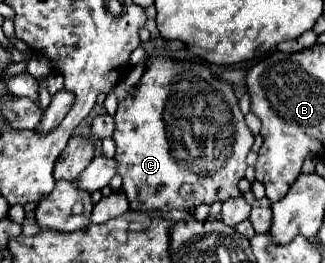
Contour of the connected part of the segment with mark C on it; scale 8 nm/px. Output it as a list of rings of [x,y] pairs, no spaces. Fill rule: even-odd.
[[[153,57],[153,59],[151,59],[151,61],[149,61],[149,65],[147,65],[147,71],[145,71],[145,73],[143,73],[143,77],[141,77],[141,81],[139,81],[139,85],[137,85],[137,87],[135,87],[135,89],[133,89],[133,93],[131,93],[131,95],[129,95],[129,97],[127,97],[127,99],[125,99],[125,101],[121,101],[121,103],[119,103],[119,107],[117,107],[117,113],[115,113],[115,133],[113,133],[113,141],[115,141],[115,145],[117,145],[117,153],[115,153],[115,161],[117,161],[117,165],[119,165],[119,167],[117,167],[117,173],[119,173],[119,175],[121,175],[121,177],[123,177],[123,193],[125,193],[125,195],[127,195],[127,199],[129,199],[129,207],[131,207],[131,209],[135,209],[135,211],[169,211],[169,209],[179,209],[179,211],[189,211],[189,213],[191,213],[191,211],[193,211],[193,209],[195,209],[195,207],[199,207],[199,205],[201,205],[201,203],[207,203],[207,205],[211,205],[211,203],[215,203],[215,201],[221,201],[221,203],[223,203],[223,201],[225,201],[225,199],[231,199],[231,197],[237,197],[237,195],[241,195],[241,191],[239,191],[239,187],[237,187],[237,183],[239,183],[239,181],[241,181],[241,179],[243,179],[243,177],[245,177],[245,169],[247,169],[247,163],[245,163],[245,159],[247,159],[247,153],[249,153],[249,151],[251,151],[251,145],[253,145],[253,133],[251,133],[251,131],[249,131],[249,127],[247,127],[247,125],[245,125],[245,119],[243,119],[243,113],[241,113],[241,111],[239,111],[239,105],[237,105],[237,97],[235,97],[235,93],[233,93],[233,89],[231,89],[231,85],[229,85],[229,83],[227,83],[227,81],[221,81],[221,83],[219,83],[219,81],[217,81],[217,79],[215,79],[215,77],[213,77],[213,75],[211,75],[211,73],[209,73],[209,69],[207,69],[207,67],[205,67],[205,65],[199,65],[199,63],[193,63],[193,65],[187,65],[187,63],[177,63],[177,61],[167,61],[167,59],[163,59],[163,57]],[[181,119],[185,119],[185,121],[187,121],[187,123],[189,123],[189,131],[191,131],[191,137],[185,137],[185,129],[179,129],[179,121],[181,121]]]

